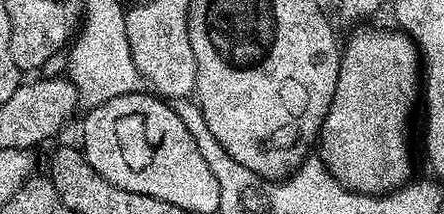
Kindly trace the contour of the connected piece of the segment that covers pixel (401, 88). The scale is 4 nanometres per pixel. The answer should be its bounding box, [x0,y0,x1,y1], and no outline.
[319,25,423,195]

